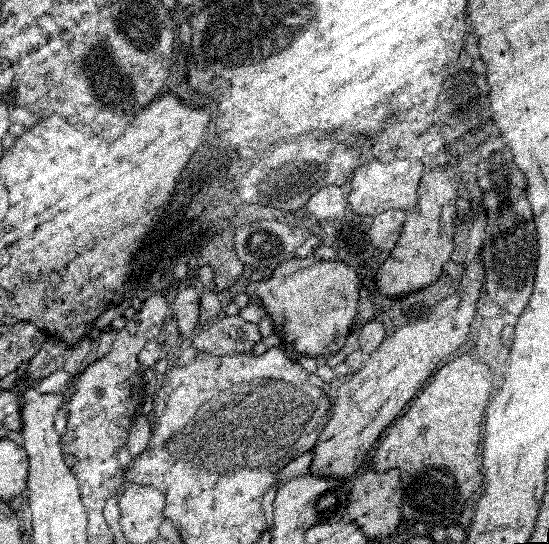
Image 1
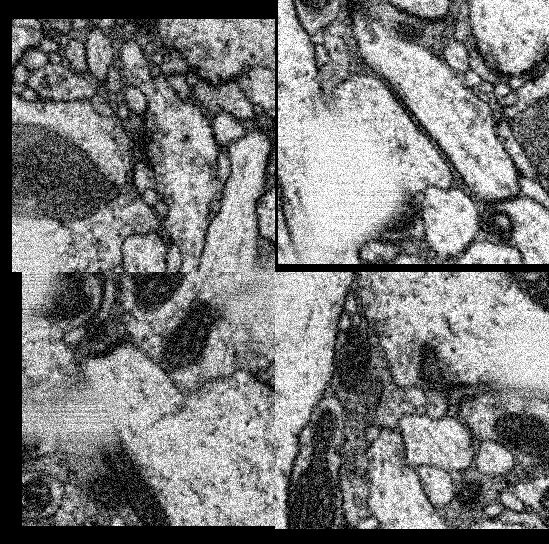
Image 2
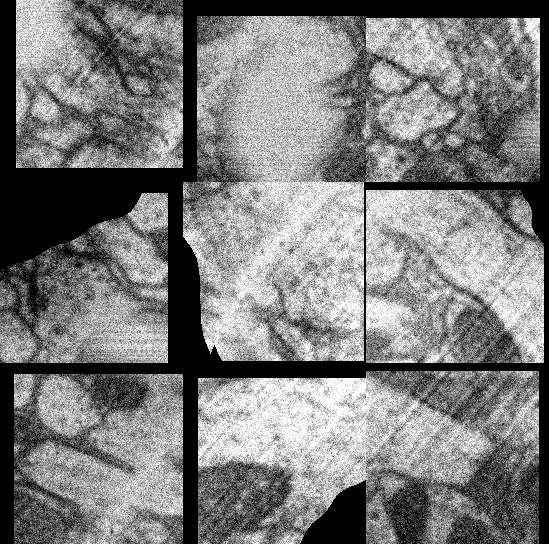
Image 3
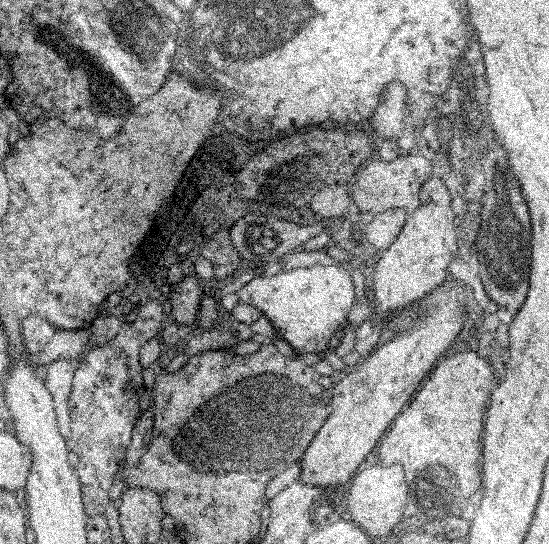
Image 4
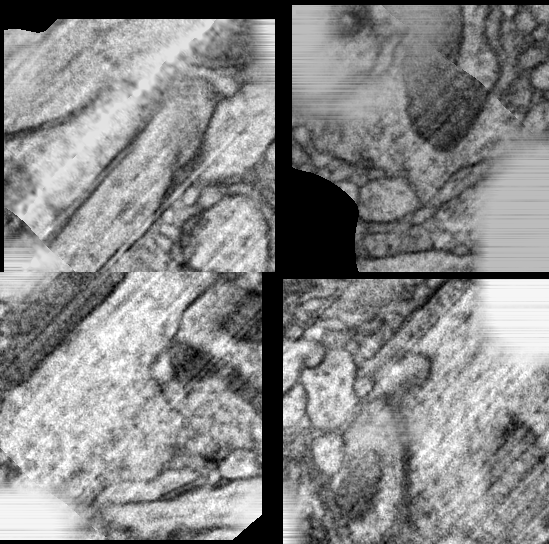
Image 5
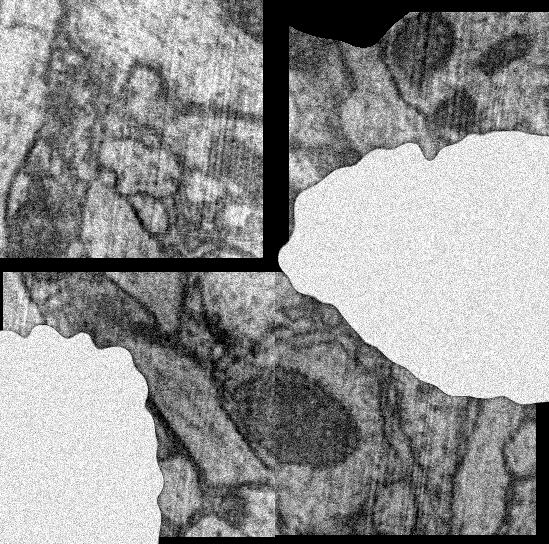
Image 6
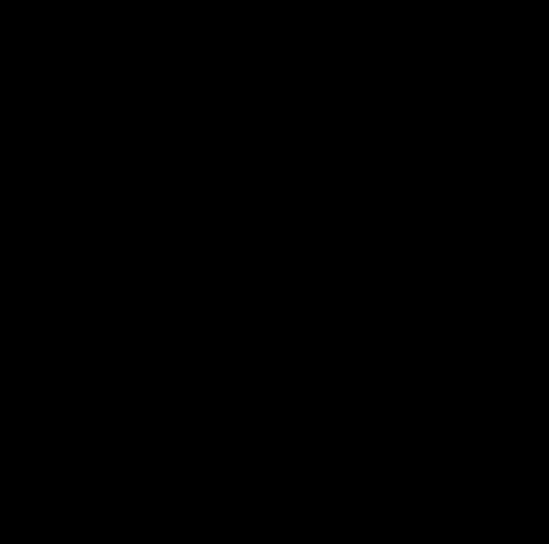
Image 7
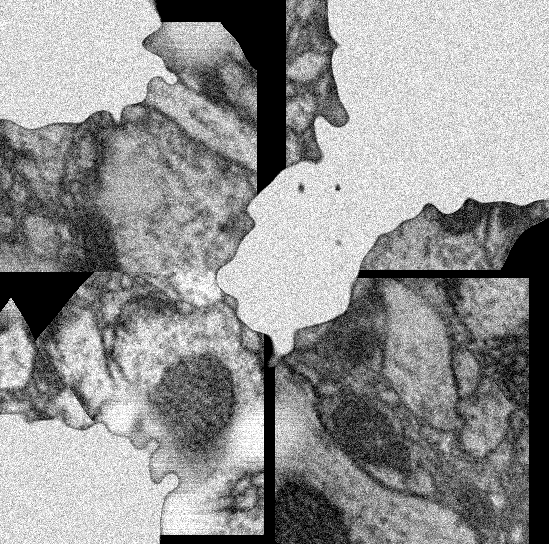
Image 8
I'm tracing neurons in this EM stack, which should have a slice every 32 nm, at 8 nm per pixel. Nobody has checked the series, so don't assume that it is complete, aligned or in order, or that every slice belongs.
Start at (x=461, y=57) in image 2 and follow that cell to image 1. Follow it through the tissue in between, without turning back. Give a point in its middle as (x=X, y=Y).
(x=369, y=339)

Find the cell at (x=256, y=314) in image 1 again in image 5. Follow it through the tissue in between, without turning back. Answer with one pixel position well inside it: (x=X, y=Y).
(x=523, y=24)

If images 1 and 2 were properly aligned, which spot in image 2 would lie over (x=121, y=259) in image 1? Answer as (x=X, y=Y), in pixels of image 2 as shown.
(x=174, y=513)

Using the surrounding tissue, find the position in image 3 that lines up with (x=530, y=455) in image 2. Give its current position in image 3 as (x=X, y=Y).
(x=349, y=150)

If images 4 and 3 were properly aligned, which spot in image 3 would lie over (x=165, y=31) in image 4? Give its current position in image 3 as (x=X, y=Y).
(x=490, y=533)

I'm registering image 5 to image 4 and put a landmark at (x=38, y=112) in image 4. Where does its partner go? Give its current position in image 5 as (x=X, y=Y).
(x=192, y=433)

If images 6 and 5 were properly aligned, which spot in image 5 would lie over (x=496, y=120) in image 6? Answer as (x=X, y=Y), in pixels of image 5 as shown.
(x=188, y=405)

